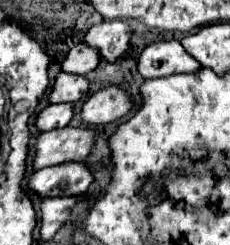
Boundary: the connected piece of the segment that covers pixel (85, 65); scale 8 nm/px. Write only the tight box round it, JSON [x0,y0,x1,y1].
[62,41,100,75]

